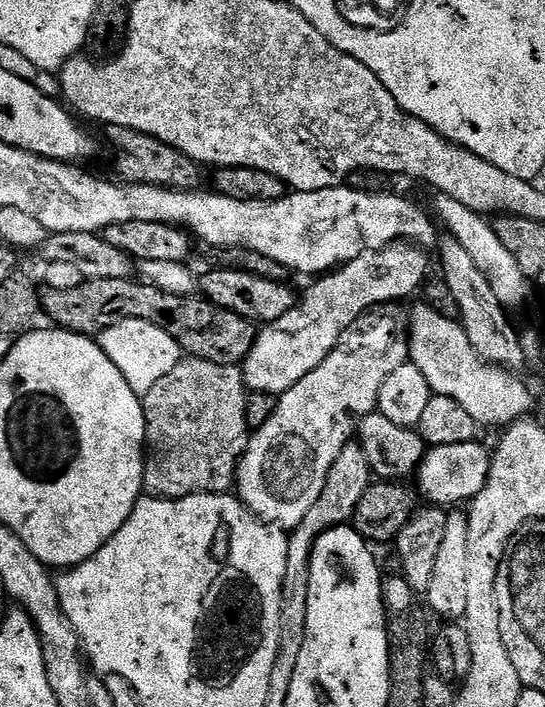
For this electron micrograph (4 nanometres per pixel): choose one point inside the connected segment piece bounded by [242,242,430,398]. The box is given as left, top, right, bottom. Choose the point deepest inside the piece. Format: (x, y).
(285, 350)

